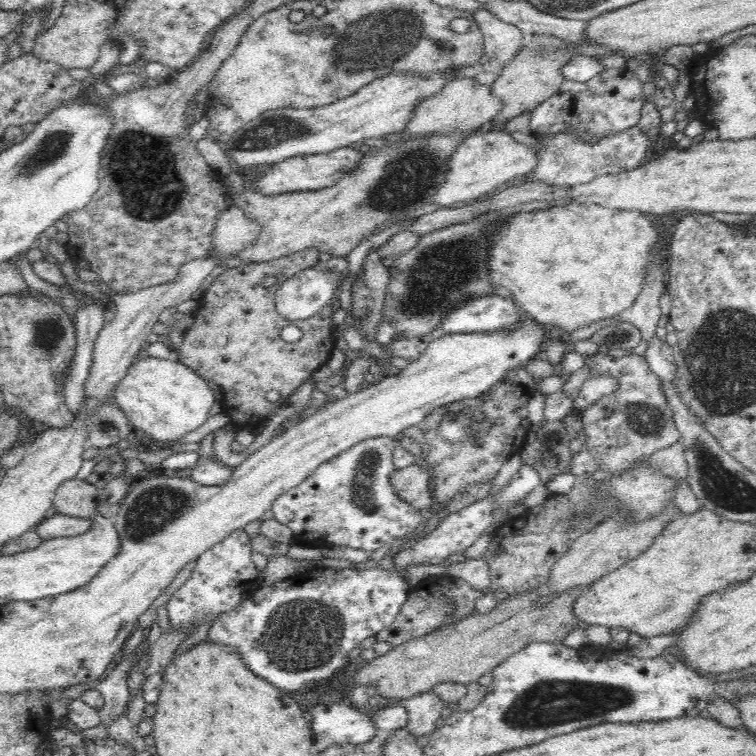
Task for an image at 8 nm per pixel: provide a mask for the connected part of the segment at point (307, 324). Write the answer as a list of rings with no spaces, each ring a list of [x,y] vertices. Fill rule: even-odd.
[[[312,246],[268,262],[248,263],[228,268],[213,278],[206,292],[197,295],[197,306],[193,310],[194,322],[184,332],[184,341],[179,346],[178,356],[182,364],[198,373],[204,380],[212,380],[222,388],[222,396],[225,398],[222,412],[231,418],[239,430],[248,429],[256,432],[256,429],[263,426],[264,420],[272,414],[272,410],[280,408],[285,398],[296,392],[296,386],[306,382],[331,358],[336,344],[333,334],[336,327],[332,324],[334,312],[330,305],[322,307],[320,312],[302,321],[280,317],[275,307],[275,294],[278,288],[294,274],[319,263],[319,253],[319,250]],[[268,275],[276,276],[277,283],[266,288],[262,285],[262,280]],[[290,324],[298,326],[304,333],[300,341],[292,344],[285,342],[280,336],[282,328]],[[270,390],[278,390],[280,393],[278,401],[271,402],[266,398]]]

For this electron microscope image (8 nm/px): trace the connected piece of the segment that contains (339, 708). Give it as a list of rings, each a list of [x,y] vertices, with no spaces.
[[[344,704],[316,706],[309,722],[315,752],[326,750],[332,745],[370,742],[378,732],[370,716]]]

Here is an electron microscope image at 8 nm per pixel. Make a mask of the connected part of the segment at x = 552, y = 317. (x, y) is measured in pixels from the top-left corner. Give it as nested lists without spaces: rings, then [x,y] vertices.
[[[564,204],[550,206],[536,212],[516,212],[512,218],[506,217],[504,226],[492,229],[490,240],[490,274],[492,282],[508,288],[524,310],[536,321],[556,326],[557,330],[576,330],[592,324],[604,324],[607,318],[628,310],[645,283],[648,254],[656,246],[656,232],[648,218],[642,215],[650,212],[642,210],[620,210],[608,206],[582,206]]]

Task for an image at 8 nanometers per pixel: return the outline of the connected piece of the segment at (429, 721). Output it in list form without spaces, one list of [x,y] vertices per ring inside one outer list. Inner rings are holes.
[[[432,690],[420,692],[398,702],[408,711],[406,729],[415,736],[431,735],[437,729],[436,722],[441,719],[440,714],[446,705]]]

